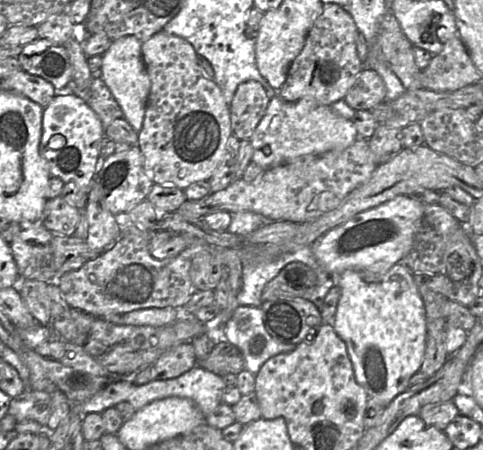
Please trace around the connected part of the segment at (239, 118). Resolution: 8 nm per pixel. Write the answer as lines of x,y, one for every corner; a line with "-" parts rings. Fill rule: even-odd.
248,80
238,85
229,106
232,133
237,138
251,138
270,99
258,81

